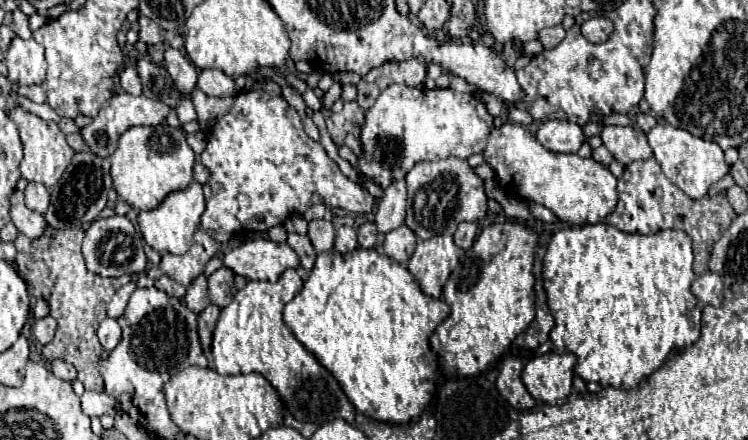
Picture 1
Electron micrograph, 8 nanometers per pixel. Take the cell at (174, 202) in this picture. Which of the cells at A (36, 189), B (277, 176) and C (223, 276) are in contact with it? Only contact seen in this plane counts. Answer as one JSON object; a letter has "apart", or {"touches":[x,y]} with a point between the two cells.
{"A":"apart","B":{"touches":[202,214]},"C":"apart"}

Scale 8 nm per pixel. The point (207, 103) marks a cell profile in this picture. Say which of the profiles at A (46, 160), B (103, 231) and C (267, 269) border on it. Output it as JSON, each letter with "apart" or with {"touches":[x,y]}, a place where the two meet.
{"A":"apart","B":"apart","C":"apart"}

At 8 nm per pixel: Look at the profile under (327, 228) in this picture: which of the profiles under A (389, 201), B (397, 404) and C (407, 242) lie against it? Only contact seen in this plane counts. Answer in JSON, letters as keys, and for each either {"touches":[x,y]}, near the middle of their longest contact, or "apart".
{"A":"apart","B":{"touches":[325,250]},"C":"apart"}

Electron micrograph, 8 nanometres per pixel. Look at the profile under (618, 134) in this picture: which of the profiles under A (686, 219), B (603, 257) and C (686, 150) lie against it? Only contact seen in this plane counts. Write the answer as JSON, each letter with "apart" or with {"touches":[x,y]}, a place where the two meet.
{"A":{"touches":[638,159]},"B":"apart","C":{"touches":[649,144]}}

